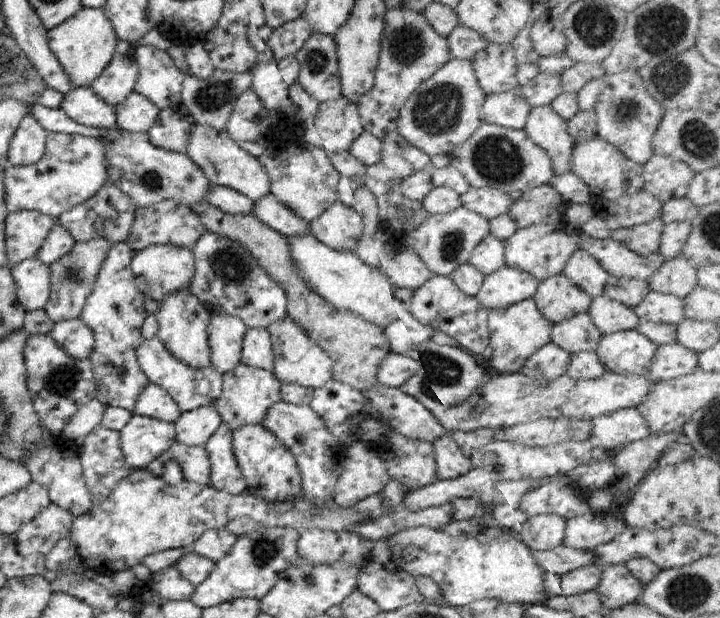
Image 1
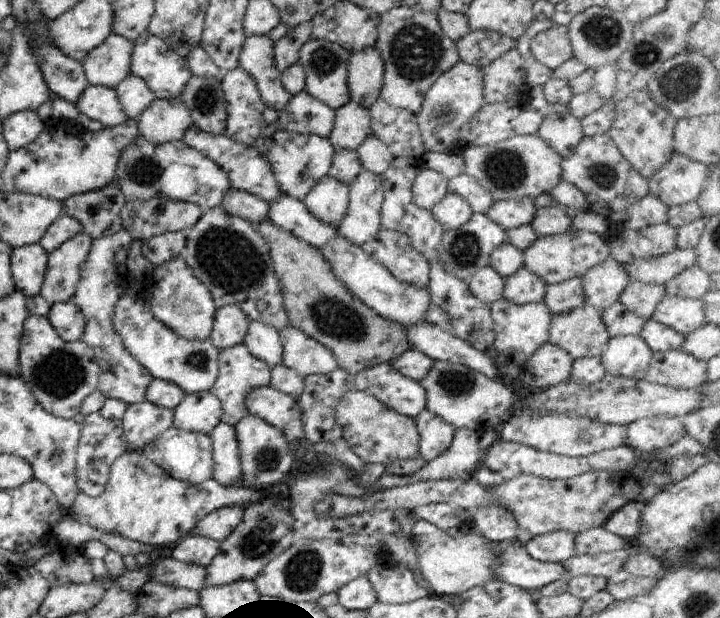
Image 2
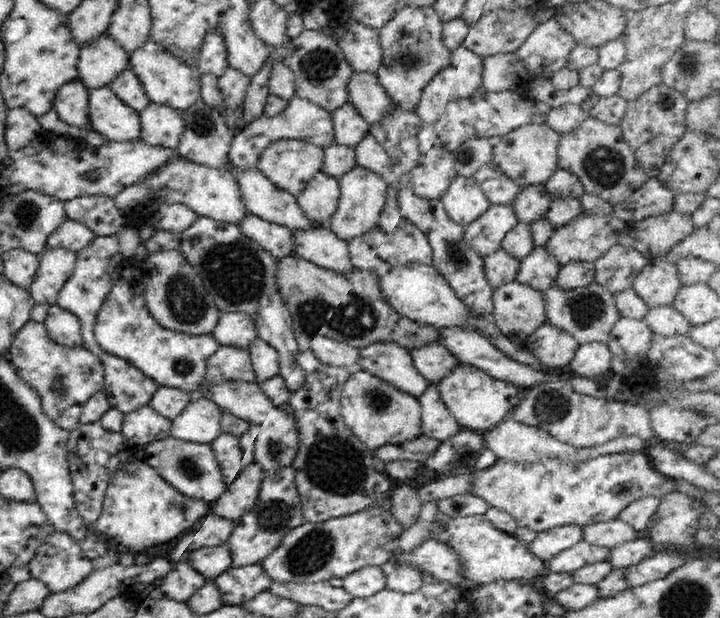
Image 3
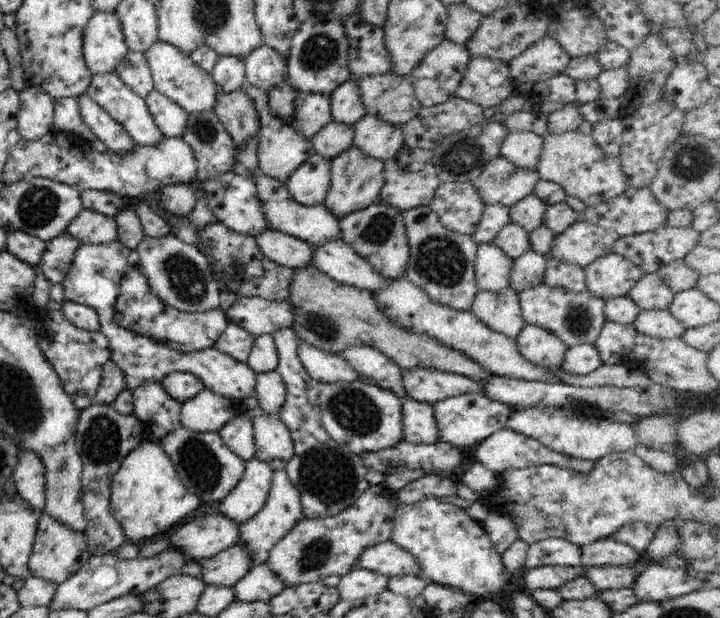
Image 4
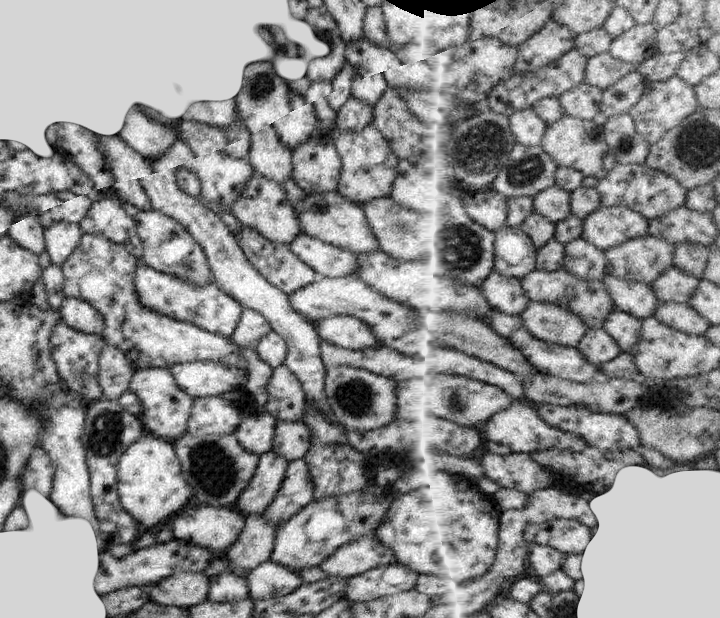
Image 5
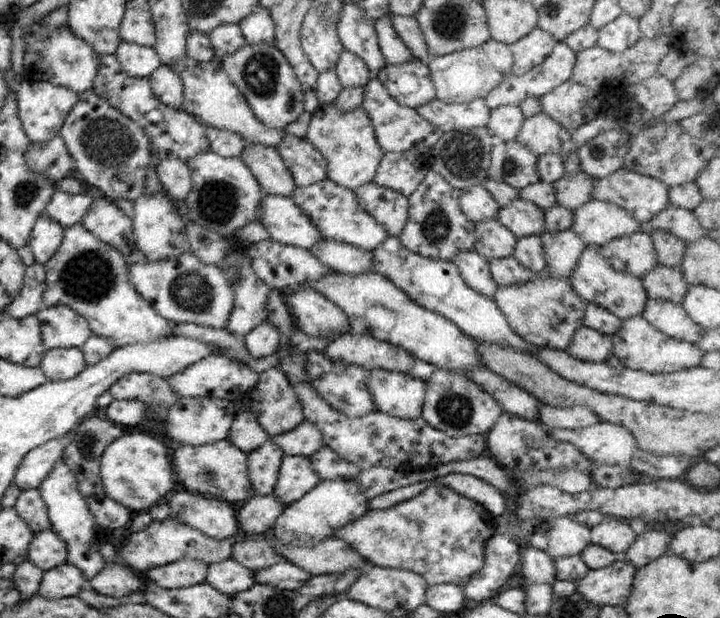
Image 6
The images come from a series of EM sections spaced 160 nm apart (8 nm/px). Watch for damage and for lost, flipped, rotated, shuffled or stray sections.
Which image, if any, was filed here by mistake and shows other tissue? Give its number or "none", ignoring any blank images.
none

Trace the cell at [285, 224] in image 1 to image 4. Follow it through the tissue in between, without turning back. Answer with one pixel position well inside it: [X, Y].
[334, 258]

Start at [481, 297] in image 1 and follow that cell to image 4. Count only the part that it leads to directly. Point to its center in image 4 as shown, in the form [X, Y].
[528, 272]

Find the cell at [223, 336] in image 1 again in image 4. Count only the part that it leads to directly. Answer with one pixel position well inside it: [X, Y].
[257, 316]

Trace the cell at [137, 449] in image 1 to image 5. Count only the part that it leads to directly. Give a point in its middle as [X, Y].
[164, 408]

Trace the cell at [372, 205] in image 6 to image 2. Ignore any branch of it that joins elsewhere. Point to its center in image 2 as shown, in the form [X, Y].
[390, 248]

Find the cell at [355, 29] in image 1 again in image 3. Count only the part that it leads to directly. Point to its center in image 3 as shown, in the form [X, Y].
[365, 96]

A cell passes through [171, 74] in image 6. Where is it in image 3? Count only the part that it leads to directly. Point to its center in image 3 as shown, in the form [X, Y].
[161, 127]

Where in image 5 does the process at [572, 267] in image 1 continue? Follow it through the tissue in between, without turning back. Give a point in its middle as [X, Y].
[643, 260]

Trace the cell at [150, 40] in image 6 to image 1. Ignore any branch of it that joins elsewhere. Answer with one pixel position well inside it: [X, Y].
[126, 7]

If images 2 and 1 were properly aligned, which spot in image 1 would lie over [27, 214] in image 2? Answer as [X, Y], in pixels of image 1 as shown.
[33, 224]

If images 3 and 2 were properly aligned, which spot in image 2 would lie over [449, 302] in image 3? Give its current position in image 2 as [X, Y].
[444, 312]

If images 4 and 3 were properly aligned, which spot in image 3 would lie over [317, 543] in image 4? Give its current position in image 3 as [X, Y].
[320, 535]

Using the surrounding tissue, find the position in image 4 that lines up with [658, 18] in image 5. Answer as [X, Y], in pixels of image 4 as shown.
[647, 39]

